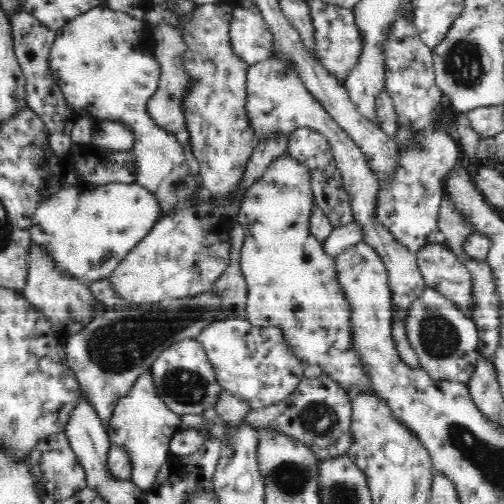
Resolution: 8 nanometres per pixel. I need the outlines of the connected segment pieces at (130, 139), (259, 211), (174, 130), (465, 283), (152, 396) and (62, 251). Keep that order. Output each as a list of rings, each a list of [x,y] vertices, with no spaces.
[[[101,119],[94,120],[91,131],[91,143],[96,148],[127,151],[133,148],[135,138],[131,128],[123,123],[112,123]]]
[[[285,153],[275,159],[266,172],[249,186],[237,210],[237,222],[244,229],[245,241],[241,250],[241,271],[247,282],[246,316],[258,327],[282,324],[282,335],[294,356],[305,364],[318,364],[322,372],[330,375],[346,389],[352,400],[364,385],[370,385],[359,356],[351,346],[349,304],[339,286],[335,260],[326,252],[323,243],[311,235],[309,222],[314,210],[309,168]]]
[[[169,24],[155,26],[152,28],[152,35],[155,43],[158,44],[158,50],[155,50],[154,54],[160,64],[160,82],[154,96],[146,104],[148,114],[158,127],[171,132],[179,142],[186,144],[190,138],[186,127],[184,103],[186,96],[189,95],[190,84],[193,84],[190,72],[186,71],[184,64],[181,64],[181,58],[187,50],[186,40],[180,29]]]
[[[439,239],[438,242],[432,244],[426,244],[416,252],[417,264],[422,276],[425,280],[425,286],[438,290],[446,298],[453,300],[453,303],[463,312],[468,315],[470,310],[474,308],[474,302],[472,300],[473,282],[470,271],[460,261],[460,259],[454,254],[450,247]]]
[[[151,371],[144,372],[130,388],[130,392],[126,396],[122,396],[115,404],[114,412],[107,421],[107,436],[113,444],[123,448],[126,451],[126,456],[130,458],[132,468],[131,480],[134,483],[134,488],[147,493],[154,487],[155,481],[161,471],[168,469],[171,460],[171,451],[169,449],[170,440],[181,429],[181,416],[174,414],[157,395],[154,390],[153,378]]]
[[[120,182],[104,185],[83,183],[78,187],[63,188],[42,200],[34,216],[31,216],[29,231],[31,242],[45,251],[64,275],[71,276],[83,284],[90,284],[112,276],[126,254],[148,235],[162,216],[168,213],[170,211],[162,211],[161,205],[158,204],[158,197],[138,183]]]

